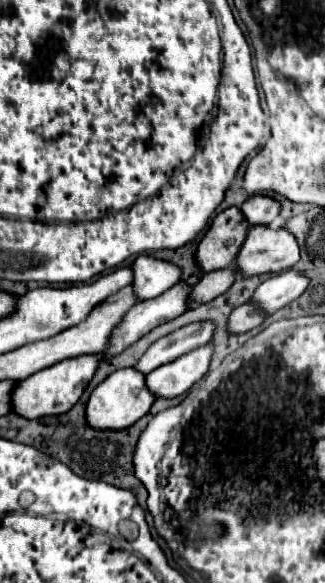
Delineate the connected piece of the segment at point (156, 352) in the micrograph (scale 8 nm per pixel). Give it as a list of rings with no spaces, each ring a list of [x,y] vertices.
[[[197,322],[197,324],[187,324],[185,328],[179,328],[177,332],[167,334],[165,338],[159,338],[141,358],[139,362],[133,366],[137,372],[149,374],[155,368],[173,362],[177,358],[181,358],[183,354],[209,344],[211,342],[211,334],[213,334],[213,324],[211,322]]]

